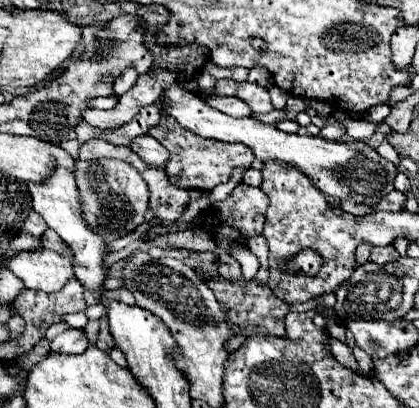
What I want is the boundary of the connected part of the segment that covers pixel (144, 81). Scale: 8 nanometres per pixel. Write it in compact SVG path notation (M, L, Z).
M147 72L141 74L137 84L119 98L117 106L113 110L97 110L97 108L87 108L83 110L83 118L97 128L119 128L127 124L143 106L155 104L163 90L175 82L175 76L171 72Z

